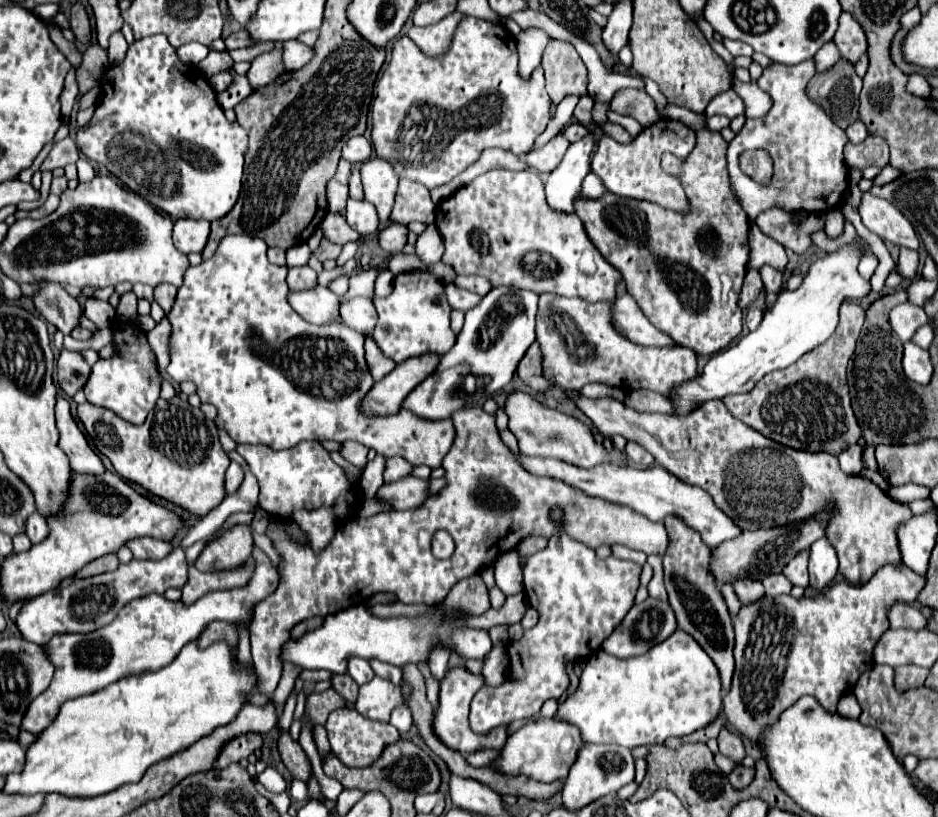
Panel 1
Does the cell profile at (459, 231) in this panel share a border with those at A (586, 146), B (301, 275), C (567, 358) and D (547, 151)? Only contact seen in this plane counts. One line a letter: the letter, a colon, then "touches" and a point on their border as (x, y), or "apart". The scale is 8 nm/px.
A: touches (547, 203)
B: apart
C: touches (576, 298)
D: touches (535, 171)

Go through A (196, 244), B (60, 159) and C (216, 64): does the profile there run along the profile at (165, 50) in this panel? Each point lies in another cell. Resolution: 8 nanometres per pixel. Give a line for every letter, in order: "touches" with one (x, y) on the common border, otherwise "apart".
A: touches (193, 218)
B: touches (78, 147)
C: touches (203, 74)

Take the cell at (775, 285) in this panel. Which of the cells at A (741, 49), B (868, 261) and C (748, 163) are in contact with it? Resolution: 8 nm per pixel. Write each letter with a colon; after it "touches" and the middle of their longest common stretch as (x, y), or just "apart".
A: apart
B: apart
C: apart

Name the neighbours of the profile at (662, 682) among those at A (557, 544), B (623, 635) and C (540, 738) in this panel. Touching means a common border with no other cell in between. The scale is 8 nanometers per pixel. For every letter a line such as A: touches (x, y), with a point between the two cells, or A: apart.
A: touches (592, 654)
B: touches (641, 653)
C: touches (574, 725)

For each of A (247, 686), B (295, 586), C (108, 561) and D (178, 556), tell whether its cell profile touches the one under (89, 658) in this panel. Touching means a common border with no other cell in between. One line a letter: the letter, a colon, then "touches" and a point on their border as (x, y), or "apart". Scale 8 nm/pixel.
A: touches (115, 681)
B: touches (253, 613)
C: apart
D: touches (105, 625)

